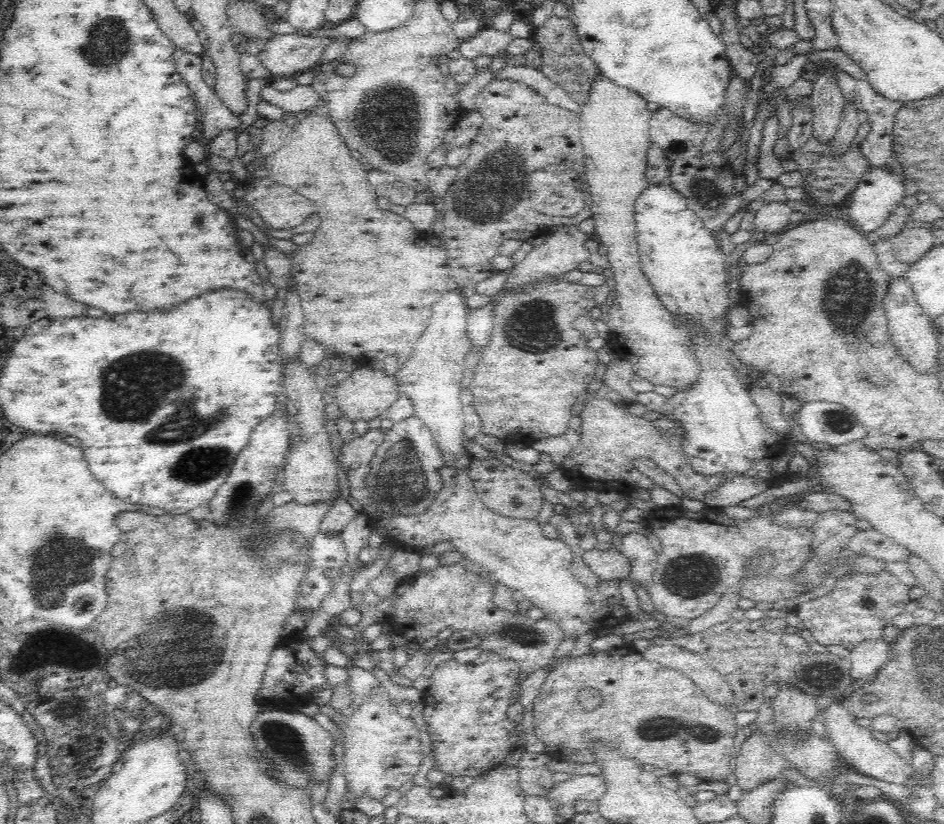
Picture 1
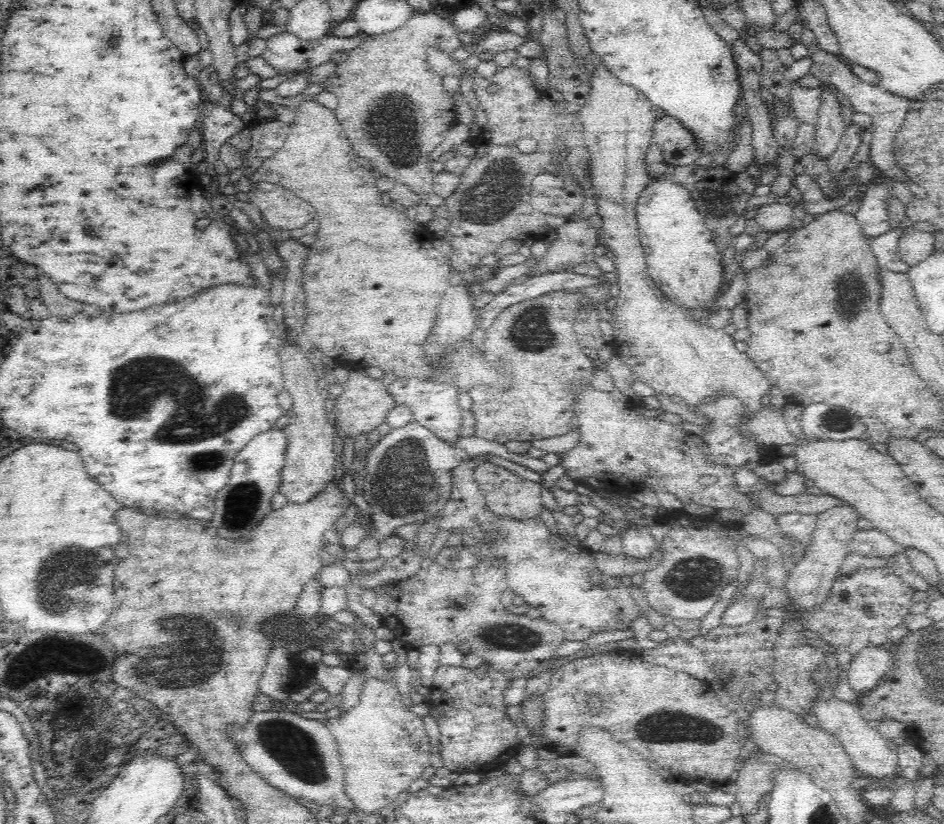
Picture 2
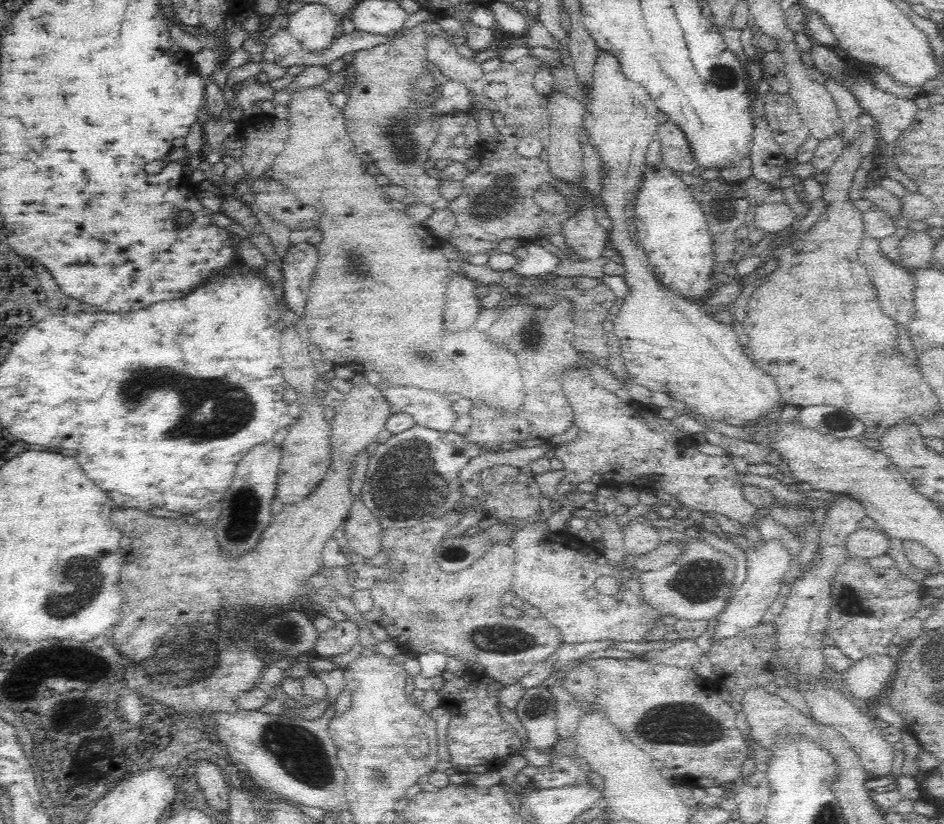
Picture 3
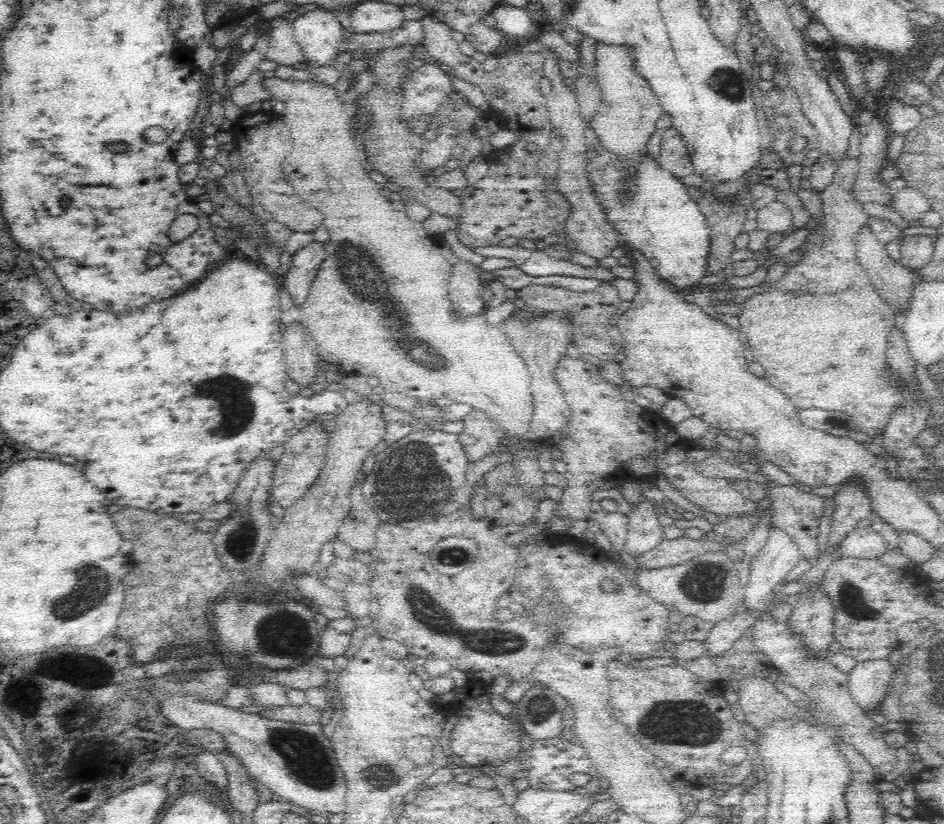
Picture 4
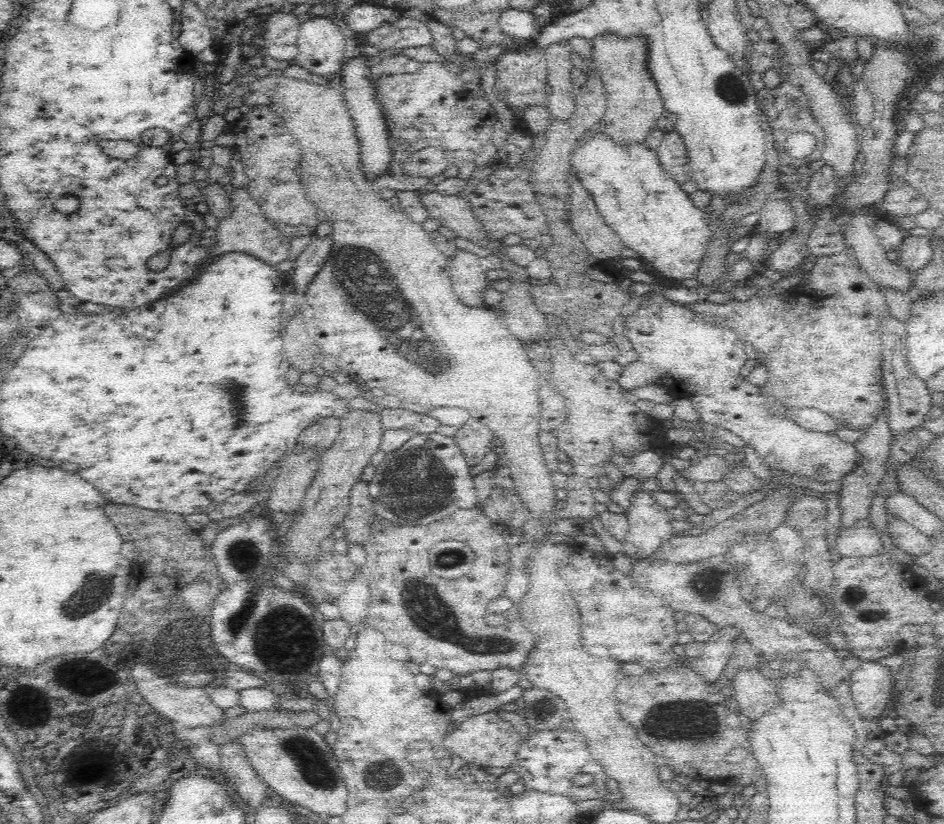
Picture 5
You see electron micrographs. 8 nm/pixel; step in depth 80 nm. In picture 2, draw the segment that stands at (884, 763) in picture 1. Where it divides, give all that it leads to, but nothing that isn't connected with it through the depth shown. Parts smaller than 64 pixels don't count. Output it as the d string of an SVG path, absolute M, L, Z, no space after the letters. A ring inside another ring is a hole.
M814 696L811 711L821 728L831 731L844 743L848 756L851 756L855 768L861 775L884 778L884 776L892 776L894 772L899 772L897 752L892 751L889 742L878 733L876 728L870 727L869 721L859 713L856 703L838 700L834 696L829 698Z

